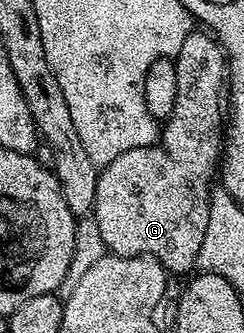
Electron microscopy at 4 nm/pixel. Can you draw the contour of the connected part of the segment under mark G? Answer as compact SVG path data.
M192 31L175 52L174 63L178 78L174 110L163 121L158 136L158 144L164 148L151 146L126 150L114 164L103 165L98 172L98 190L91 210L98 222L98 231L102 233L102 242L106 242L111 255L153 256L169 274L191 273L197 267L198 250L202 250L202 238L206 238L206 222L210 222L211 180L214 180L222 155L220 95L226 92L224 49L207 31Z

